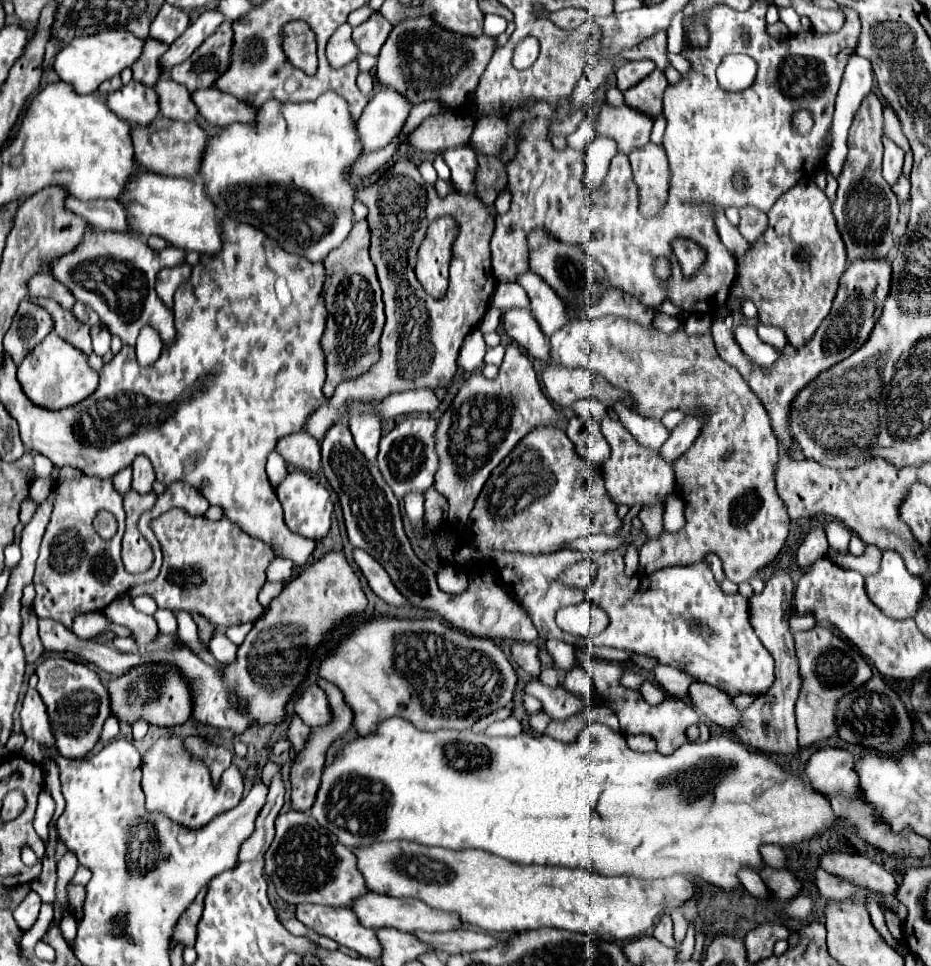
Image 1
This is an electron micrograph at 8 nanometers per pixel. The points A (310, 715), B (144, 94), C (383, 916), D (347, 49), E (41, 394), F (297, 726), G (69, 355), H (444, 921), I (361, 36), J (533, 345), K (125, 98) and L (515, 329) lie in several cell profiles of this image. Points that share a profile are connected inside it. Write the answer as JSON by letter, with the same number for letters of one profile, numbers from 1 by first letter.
{"A":1,"B":2,"C":3,"D":4,"E":5,"F":6,"G":5,"H":3,"I":7,"J":8,"K":2,"L":8}

